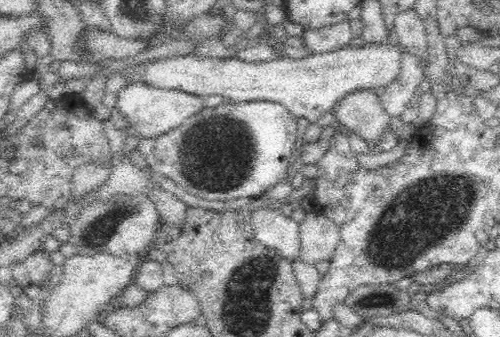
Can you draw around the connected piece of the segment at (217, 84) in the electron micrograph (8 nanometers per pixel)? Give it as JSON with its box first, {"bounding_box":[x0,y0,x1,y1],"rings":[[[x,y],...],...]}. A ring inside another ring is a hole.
{"bounding_box":[129,39,404,123],"rings":[[[356,39],[341,48],[324,53],[311,54],[301,59],[278,55],[270,61],[246,63],[238,58],[194,57],[192,53],[174,55],[140,63],[130,69],[129,81],[143,81],[160,89],[179,89],[195,96],[220,95],[226,101],[280,102],[288,113],[316,123],[327,111],[331,111],[348,94],[360,89],[379,91],[396,81],[404,61],[402,44],[362,42]]]}

